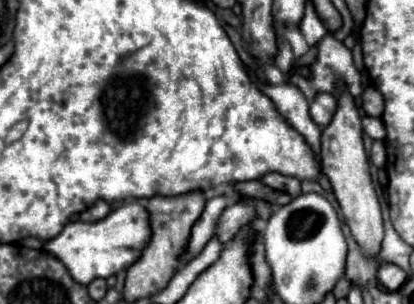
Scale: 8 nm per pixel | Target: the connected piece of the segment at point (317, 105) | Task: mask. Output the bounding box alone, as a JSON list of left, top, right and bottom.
[309,92,337,126]

